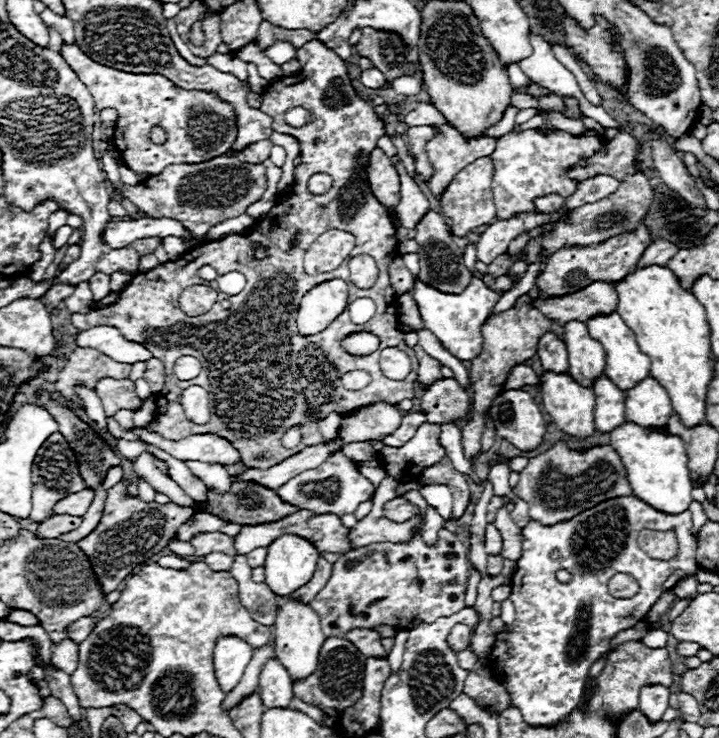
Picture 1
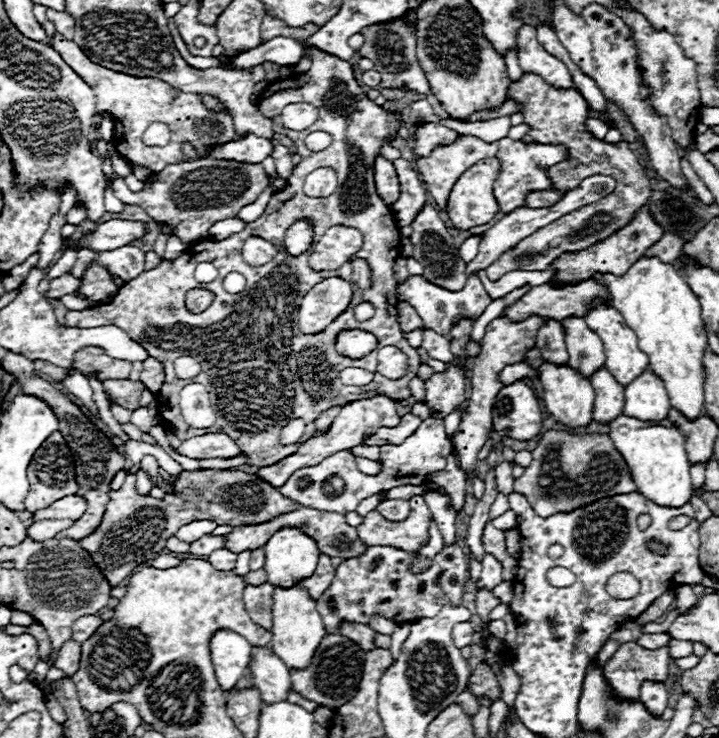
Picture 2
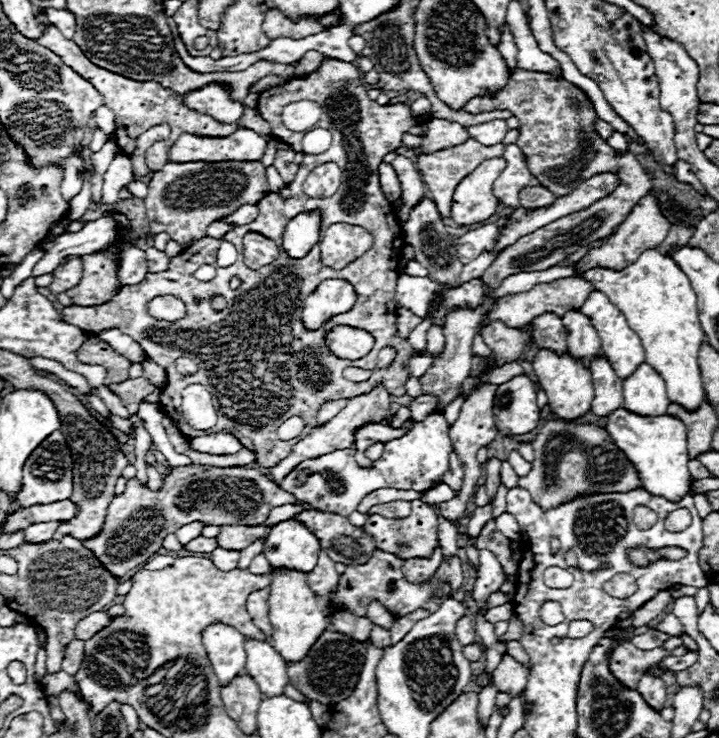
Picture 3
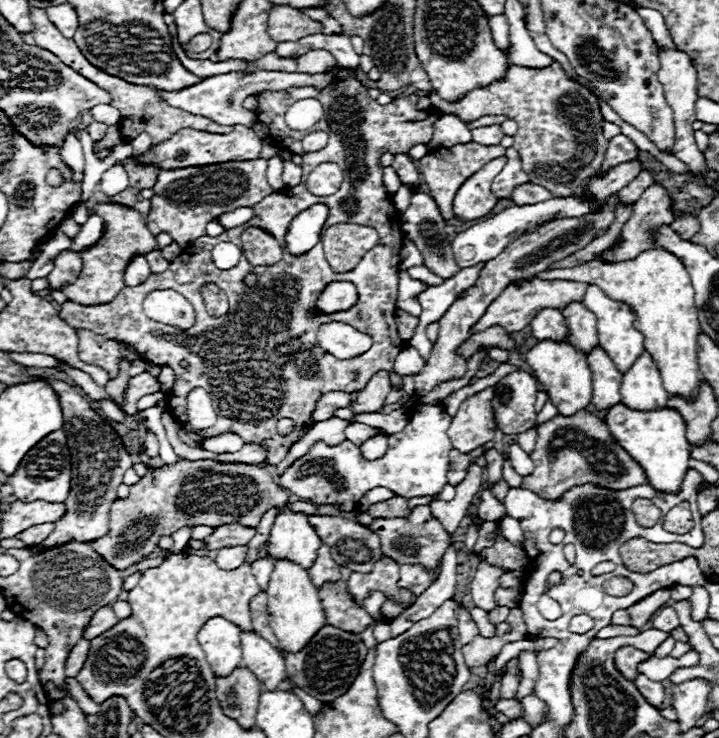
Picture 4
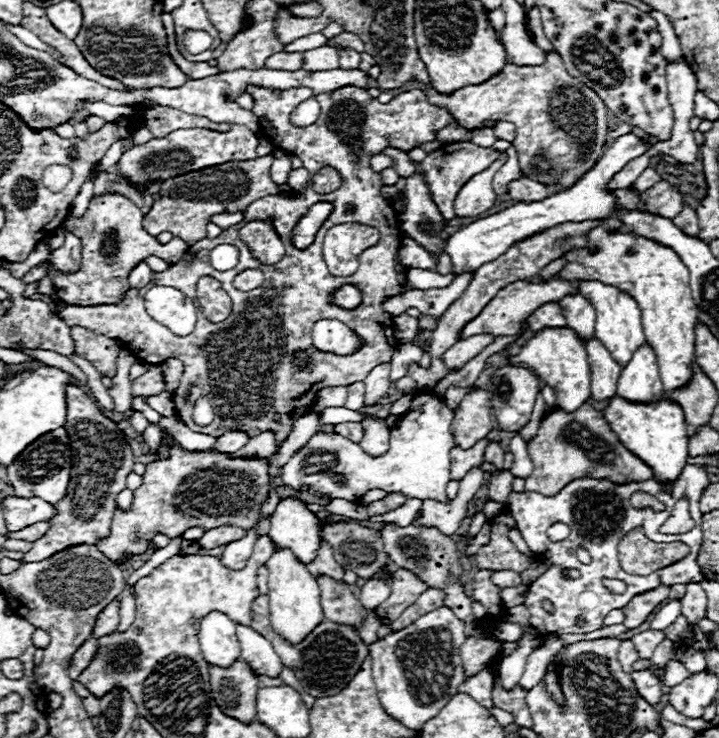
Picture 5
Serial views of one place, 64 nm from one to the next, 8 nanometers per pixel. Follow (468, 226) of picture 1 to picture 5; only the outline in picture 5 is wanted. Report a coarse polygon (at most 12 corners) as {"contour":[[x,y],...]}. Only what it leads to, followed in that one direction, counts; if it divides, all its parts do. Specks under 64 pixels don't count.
{"contour":[[502,154],[472,176],[454,200],[458,218],[480,216],[496,202],[492,180]]}

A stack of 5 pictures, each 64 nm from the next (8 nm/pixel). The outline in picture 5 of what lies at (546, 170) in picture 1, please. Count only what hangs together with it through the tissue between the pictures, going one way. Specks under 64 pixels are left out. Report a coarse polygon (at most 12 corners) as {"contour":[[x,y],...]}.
{"contour":[[510,146],[508,160],[496,172],[492,188],[498,196],[508,194],[508,184],[522,178],[518,154]]}

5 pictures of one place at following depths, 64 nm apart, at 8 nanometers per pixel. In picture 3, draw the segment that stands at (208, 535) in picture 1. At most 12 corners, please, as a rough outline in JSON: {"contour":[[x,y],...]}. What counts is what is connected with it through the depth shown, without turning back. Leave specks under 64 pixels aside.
{"contour":[[216,538],[192,540],[186,546],[190,552],[212,552],[218,548]]}

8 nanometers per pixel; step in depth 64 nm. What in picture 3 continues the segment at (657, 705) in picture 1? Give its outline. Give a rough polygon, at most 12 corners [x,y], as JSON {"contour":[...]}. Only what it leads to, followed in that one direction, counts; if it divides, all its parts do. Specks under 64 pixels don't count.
{"contour":[[642,676],[638,692],[660,712],[666,684],[660,678]]}

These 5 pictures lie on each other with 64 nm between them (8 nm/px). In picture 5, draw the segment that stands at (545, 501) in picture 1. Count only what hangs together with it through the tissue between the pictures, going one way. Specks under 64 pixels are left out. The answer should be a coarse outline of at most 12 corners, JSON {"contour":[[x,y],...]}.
{"contour":[[588,402],[556,408],[528,444],[524,488],[558,494],[576,478],[614,484],[652,472]]}

